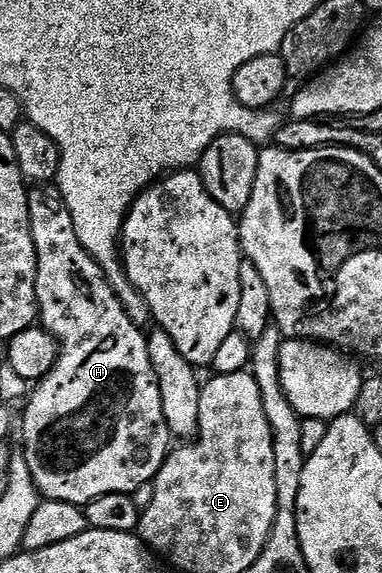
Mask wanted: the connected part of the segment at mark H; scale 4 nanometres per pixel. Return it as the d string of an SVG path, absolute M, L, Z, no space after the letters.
M35 185L28 190L29 213L31 214L31 232L33 233L33 245L37 253L37 277L35 278L35 292L39 298L39 314L41 325L48 333L59 342L59 359L53 365L53 369L34 384L29 398L26 400L27 412L21 415L21 431L23 427L23 451L21 458L29 465L29 473L35 482L40 496L44 500L56 499L66 503L85 505L97 497L105 497L105 493L125 493L131 495L141 485L152 482L155 474L161 469L161 465L167 460L167 456L173 447L173 436L169 425L165 421L165 409L161 409L161 389L157 385L157 377L151 368L149 361L149 349L147 348L147 335L144 328L133 325L129 313L121 305L121 301L113 293L101 265L89 252L83 248L79 240L79 232L73 229L73 213L69 213L69 205L61 197L58 186Z

